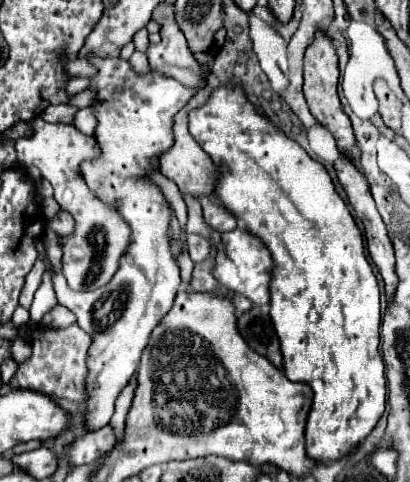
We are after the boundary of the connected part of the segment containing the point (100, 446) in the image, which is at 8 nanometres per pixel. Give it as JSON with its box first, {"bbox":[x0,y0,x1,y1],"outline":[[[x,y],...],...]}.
{"bbox":[66,427,114,465],"outline":[[[102,427],[94,433],[86,433],[82,439],[76,439],[72,447],[66,451],[72,465],[84,465],[92,463],[100,457],[100,453],[110,451],[114,447],[114,433],[110,427]]]}

